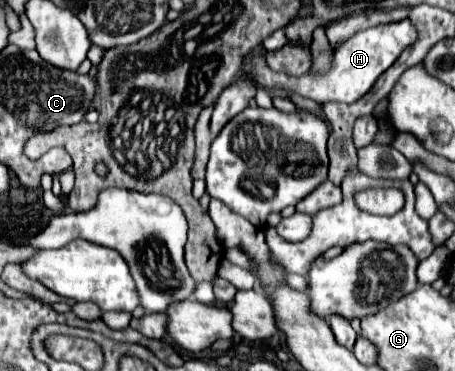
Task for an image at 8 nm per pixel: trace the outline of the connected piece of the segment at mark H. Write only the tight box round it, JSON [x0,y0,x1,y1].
[236,19,418,105]

